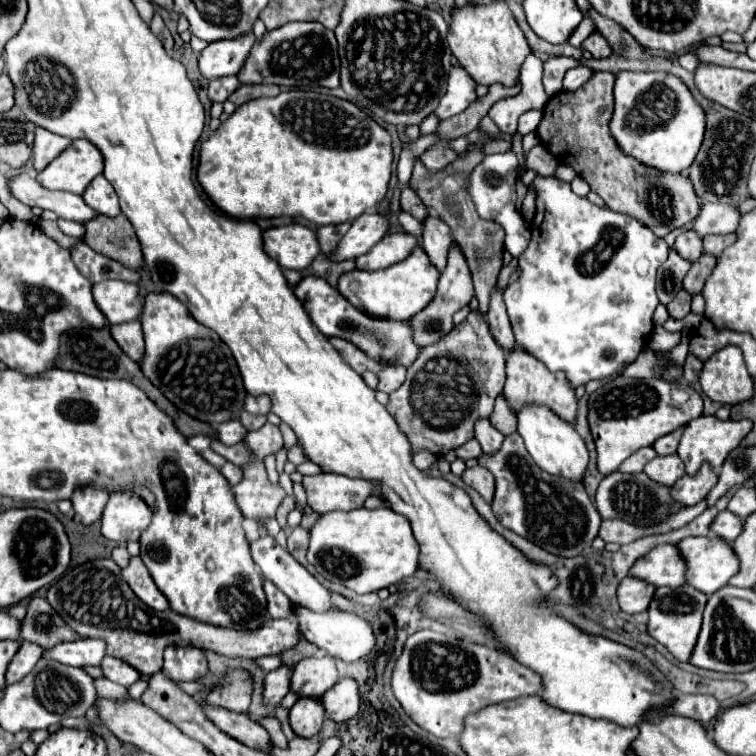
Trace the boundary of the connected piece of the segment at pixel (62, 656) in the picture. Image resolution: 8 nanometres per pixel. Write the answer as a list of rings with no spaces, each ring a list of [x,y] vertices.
[[[73,640],[55,644],[49,650],[43,650],[45,660],[57,660],[67,666],[99,666],[105,656],[105,642],[103,640]]]

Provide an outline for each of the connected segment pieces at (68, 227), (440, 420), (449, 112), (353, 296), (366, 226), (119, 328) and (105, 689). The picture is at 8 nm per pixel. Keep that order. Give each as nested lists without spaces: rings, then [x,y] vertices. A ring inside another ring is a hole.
[[[57,220],[57,224],[59,224],[59,228],[65,232],[65,234],[69,234],[69,236],[73,236],[73,238],[81,238],[83,236],[83,226],[81,224],[77,224],[77,222],[69,222],[69,220]]]
[[[469,312],[467,320],[455,326],[437,344],[421,350],[419,358],[407,368],[407,380],[389,394],[387,410],[399,424],[401,432],[409,438],[413,452],[427,448],[433,454],[445,454],[463,446],[473,438],[473,426],[481,416],[491,416],[495,398],[503,392],[505,384],[505,352],[493,340],[485,318],[479,312]],[[467,358],[475,358],[475,370],[469,378],[467,372],[455,368],[473,368]]]
[[[451,68],[449,88],[433,112],[437,120],[447,120],[455,114],[461,114],[473,100],[477,100],[475,86],[475,80],[465,72],[465,68]]]
[[[417,246],[409,258],[385,268],[385,270],[375,270],[375,272],[363,272],[363,270],[353,270],[347,272],[339,278],[339,292],[355,306],[363,308],[363,312],[379,318],[389,318],[389,320],[409,320],[409,316],[415,316],[433,300],[435,290],[437,290],[437,280],[441,272],[433,268],[429,262],[429,256],[425,256],[425,250]]]
[[[377,212],[359,216],[345,238],[339,242],[337,250],[329,256],[331,260],[355,260],[357,256],[369,252],[385,234],[389,232],[389,218]]]
[[[123,322],[111,328],[113,340],[119,344],[119,348],[137,364],[143,360],[143,332],[141,332],[141,322]]]
[[[97,678],[95,680],[95,688],[97,688],[97,694],[103,696],[103,698],[115,698],[115,700],[121,700],[121,698],[129,698],[127,696],[127,690],[119,684],[113,684],[109,682],[107,678]]]

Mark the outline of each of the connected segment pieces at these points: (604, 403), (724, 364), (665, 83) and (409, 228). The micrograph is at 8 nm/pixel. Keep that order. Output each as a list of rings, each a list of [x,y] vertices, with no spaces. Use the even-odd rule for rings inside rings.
[[[617,378],[601,386],[589,396],[589,428],[597,446],[597,466],[601,474],[611,474],[617,466],[643,446],[651,446],[657,438],[687,426],[703,414],[701,394],[681,382]]]
[[[725,346],[715,352],[699,376],[701,390],[719,404],[741,404],[753,398],[753,378],[749,376],[743,352],[737,346]]]
[[[617,72],[615,82],[615,114],[611,134],[621,150],[641,164],[649,164],[661,172],[687,170],[705,134],[705,110],[697,104],[685,82],[665,72]]]
[[[399,212],[399,224],[407,234],[413,234],[417,240],[421,240],[421,222],[417,222],[417,218],[409,216],[407,212]]]

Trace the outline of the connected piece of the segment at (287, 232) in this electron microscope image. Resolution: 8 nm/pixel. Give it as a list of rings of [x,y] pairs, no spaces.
[[[301,224],[265,230],[263,248],[275,262],[279,262],[281,268],[289,270],[305,270],[319,254],[315,232]]]

